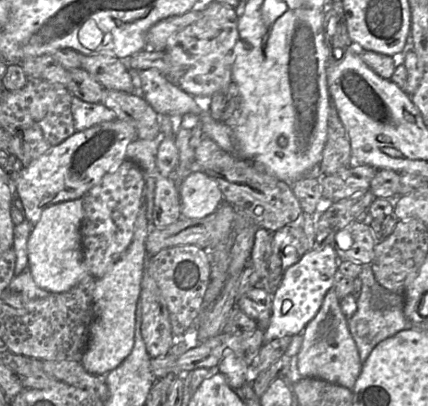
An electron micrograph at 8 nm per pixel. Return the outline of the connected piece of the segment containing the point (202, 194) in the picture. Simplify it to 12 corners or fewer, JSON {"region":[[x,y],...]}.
{"region":[[204,172],[179,183],[182,218],[204,218],[224,201]]}

